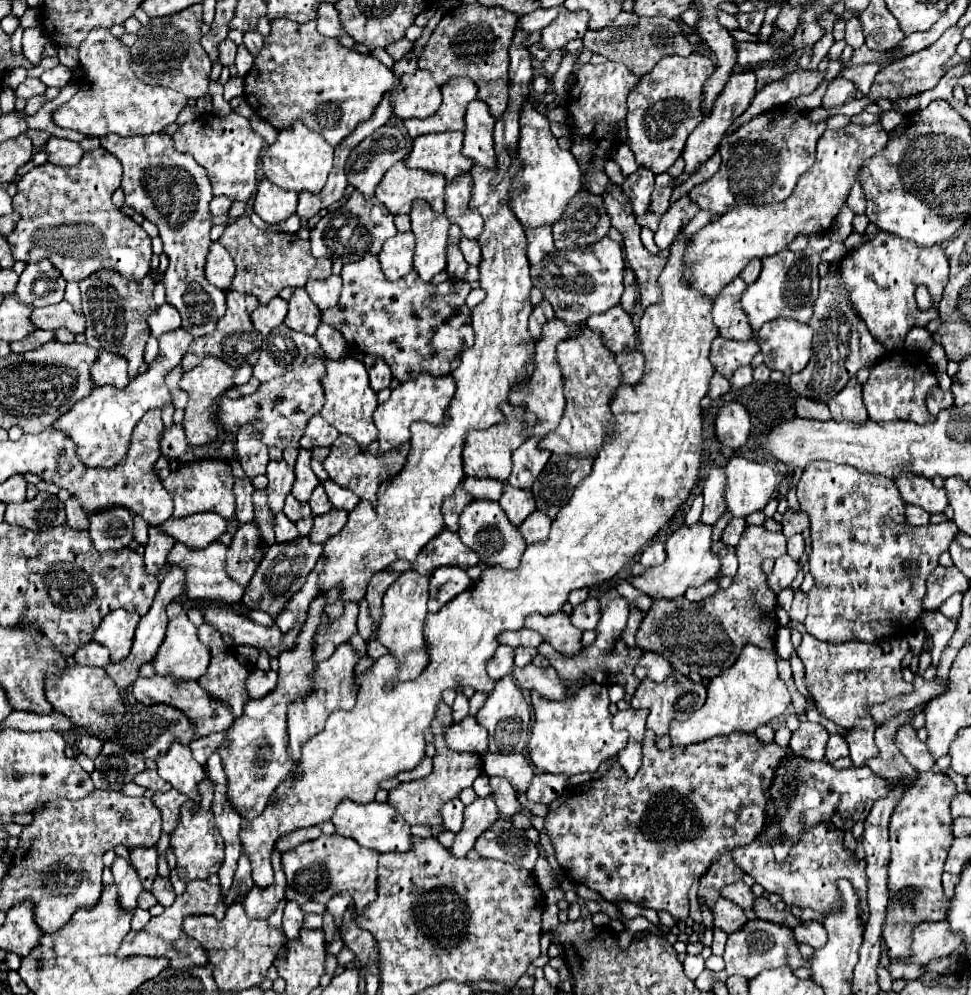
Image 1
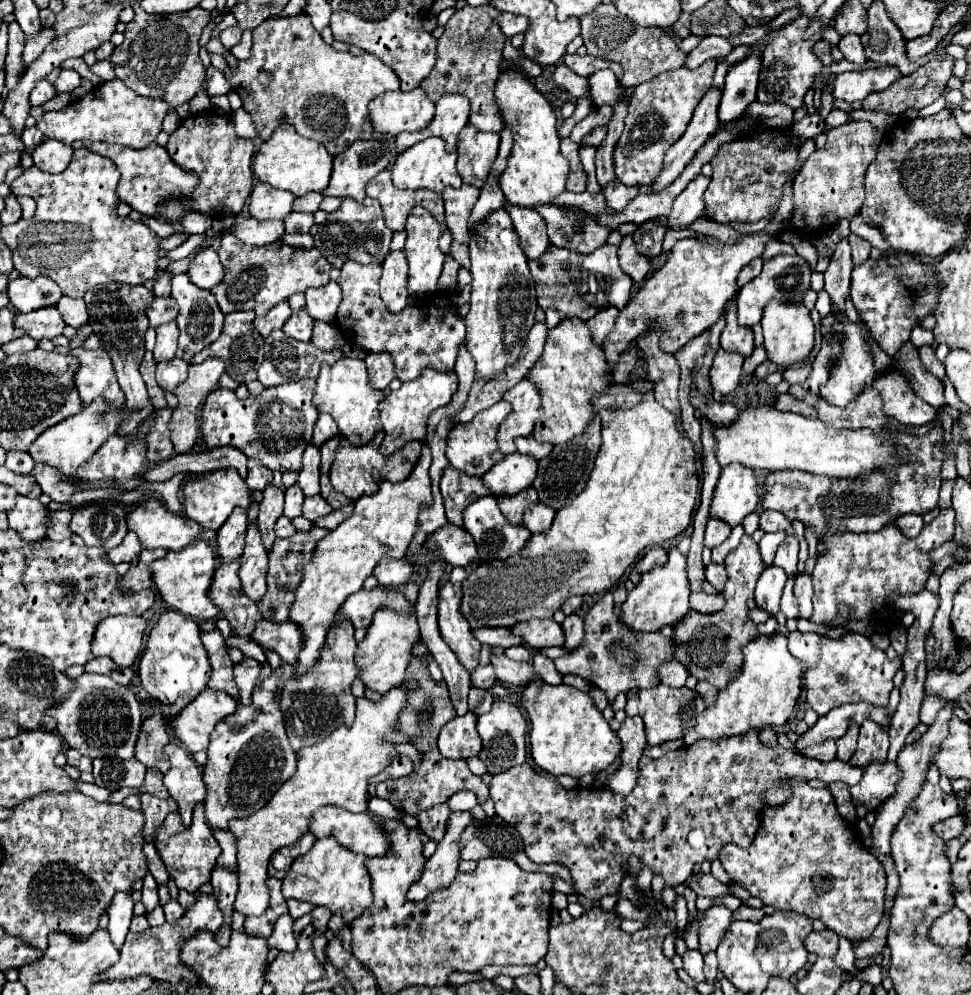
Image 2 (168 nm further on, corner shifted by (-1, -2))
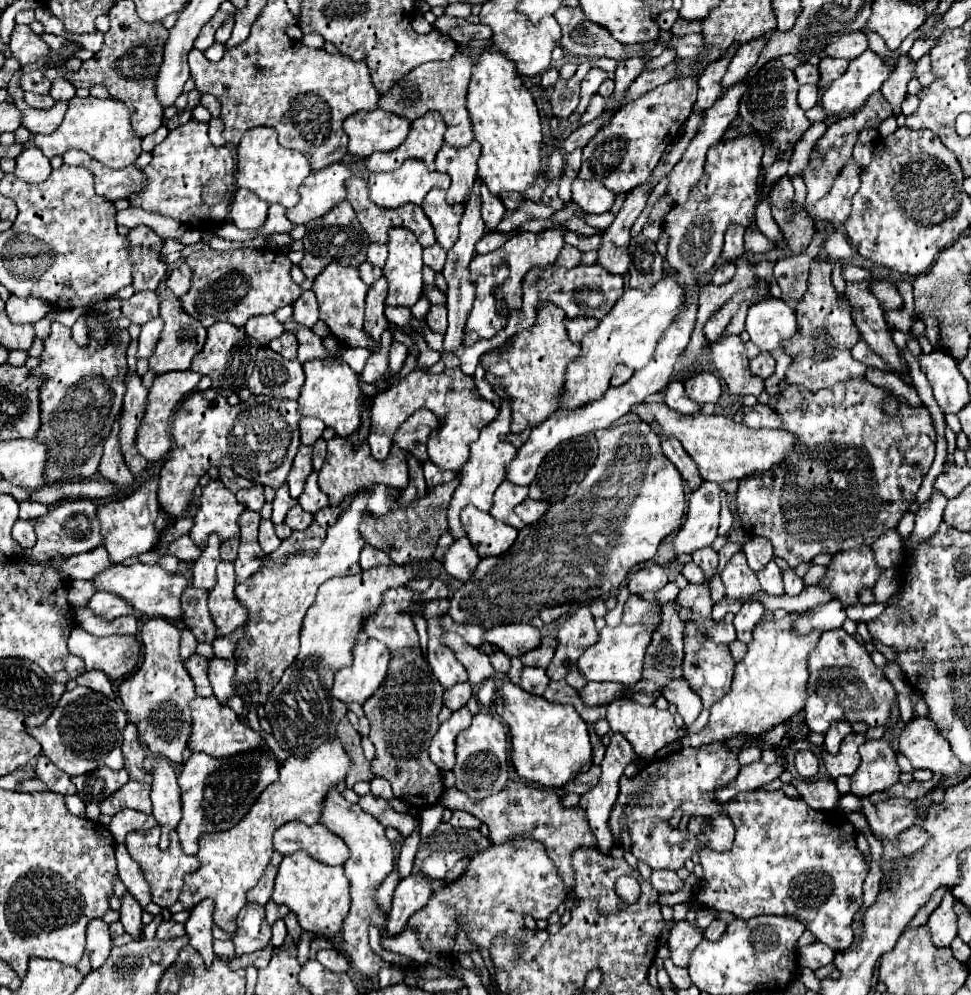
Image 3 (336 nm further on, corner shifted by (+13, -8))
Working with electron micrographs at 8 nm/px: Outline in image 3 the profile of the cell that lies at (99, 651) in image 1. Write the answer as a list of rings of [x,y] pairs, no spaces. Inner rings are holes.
[[[98,670],[80,674],[76,678],[76,682],[82,684],[82,686],[86,686],[86,688],[90,688],[90,690],[94,690],[94,692],[102,692],[106,696],[112,696],[112,684],[110,684],[110,680],[106,678],[106,674],[102,674]]]

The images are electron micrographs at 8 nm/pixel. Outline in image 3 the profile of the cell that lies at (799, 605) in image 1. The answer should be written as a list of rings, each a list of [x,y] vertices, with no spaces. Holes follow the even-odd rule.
[[[786,568],[786,570],[782,570],[782,572],[784,572],[784,588],[786,588],[786,594],[788,594],[788,596],[798,596],[798,594],[804,590],[802,578],[796,576],[794,568]]]

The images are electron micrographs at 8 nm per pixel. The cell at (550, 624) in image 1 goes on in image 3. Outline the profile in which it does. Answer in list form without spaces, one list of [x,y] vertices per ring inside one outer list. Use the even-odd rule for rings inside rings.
[[[506,624],[486,630],[484,640],[508,656],[522,656],[540,646],[540,630],[530,624]]]

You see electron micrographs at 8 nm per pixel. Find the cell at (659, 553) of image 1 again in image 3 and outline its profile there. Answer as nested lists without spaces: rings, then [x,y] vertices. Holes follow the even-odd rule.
[[[652,564],[652,566],[644,566],[638,572],[630,574],[628,580],[628,590],[632,594],[644,594],[648,590],[660,590],[662,586],[668,584],[668,576],[662,570],[662,566]]]

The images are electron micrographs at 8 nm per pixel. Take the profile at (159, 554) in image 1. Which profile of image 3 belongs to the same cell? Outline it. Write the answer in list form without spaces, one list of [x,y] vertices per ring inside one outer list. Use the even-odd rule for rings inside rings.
[[[96,592],[96,594],[90,598],[88,608],[90,608],[96,616],[100,616],[102,620],[116,620],[116,618],[120,618],[120,616],[134,614],[132,606],[128,606],[126,600],[114,596],[114,594],[108,594],[108,592],[104,592],[104,594],[98,594],[98,592]]]

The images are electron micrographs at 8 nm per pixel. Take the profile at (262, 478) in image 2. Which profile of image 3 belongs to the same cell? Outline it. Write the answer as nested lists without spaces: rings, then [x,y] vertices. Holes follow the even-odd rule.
[[[254,486],[254,488],[246,488],[246,490],[238,490],[236,498],[240,504],[244,504],[248,510],[260,512],[260,508],[264,506],[264,494],[262,494],[262,486]]]

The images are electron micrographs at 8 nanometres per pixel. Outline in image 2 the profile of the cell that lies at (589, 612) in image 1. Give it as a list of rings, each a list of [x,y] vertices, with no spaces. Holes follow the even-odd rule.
[[[570,614],[566,616],[566,620],[562,622],[564,634],[566,634],[566,648],[576,648],[582,640],[584,640],[584,618],[578,614]]]

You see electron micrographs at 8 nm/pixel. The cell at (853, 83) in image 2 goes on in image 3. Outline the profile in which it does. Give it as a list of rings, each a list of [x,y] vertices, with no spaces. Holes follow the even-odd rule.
[[[866,50],[850,62],[848,70],[830,84],[822,96],[822,106],[828,116],[846,114],[860,108],[886,82],[892,64],[886,64],[878,54]]]

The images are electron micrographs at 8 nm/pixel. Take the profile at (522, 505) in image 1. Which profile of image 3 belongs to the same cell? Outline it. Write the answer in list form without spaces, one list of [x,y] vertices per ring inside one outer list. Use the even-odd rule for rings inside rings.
[[[502,482],[494,494],[494,506],[490,514],[496,520],[502,520],[518,530],[524,528],[524,522],[514,514],[514,506],[518,506],[528,496],[528,486],[516,486],[512,482]]]

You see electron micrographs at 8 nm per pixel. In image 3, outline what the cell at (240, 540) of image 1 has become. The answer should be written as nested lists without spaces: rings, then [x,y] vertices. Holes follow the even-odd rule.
[[[186,588],[182,594],[182,624],[194,634],[196,642],[214,642],[216,626],[208,610],[208,592]]]

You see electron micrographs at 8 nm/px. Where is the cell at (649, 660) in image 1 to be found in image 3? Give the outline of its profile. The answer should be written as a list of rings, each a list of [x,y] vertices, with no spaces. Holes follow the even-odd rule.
[[[686,680],[670,682],[662,694],[670,704],[676,706],[676,712],[684,718],[686,726],[690,726],[702,712],[702,702],[700,702],[698,694],[694,694],[694,690],[690,688],[690,684]]]

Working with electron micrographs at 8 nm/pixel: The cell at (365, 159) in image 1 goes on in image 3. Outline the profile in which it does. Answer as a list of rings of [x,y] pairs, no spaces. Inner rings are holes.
[[[334,164],[326,170],[312,172],[306,182],[302,182],[302,186],[298,188],[300,202],[294,208],[286,210],[286,218],[290,218],[294,226],[308,224],[310,220],[326,214],[326,210],[330,210],[332,206],[344,202],[344,180],[350,174],[350,168],[346,168],[344,164]]]

